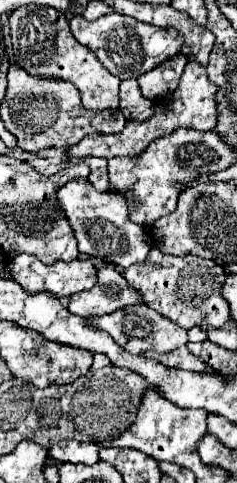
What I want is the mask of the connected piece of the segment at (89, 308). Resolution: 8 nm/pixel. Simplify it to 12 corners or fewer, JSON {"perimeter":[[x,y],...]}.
{"perimeter":[[100,267],[92,291],[72,295],[68,311],[108,315],[142,305],[124,275]]}

